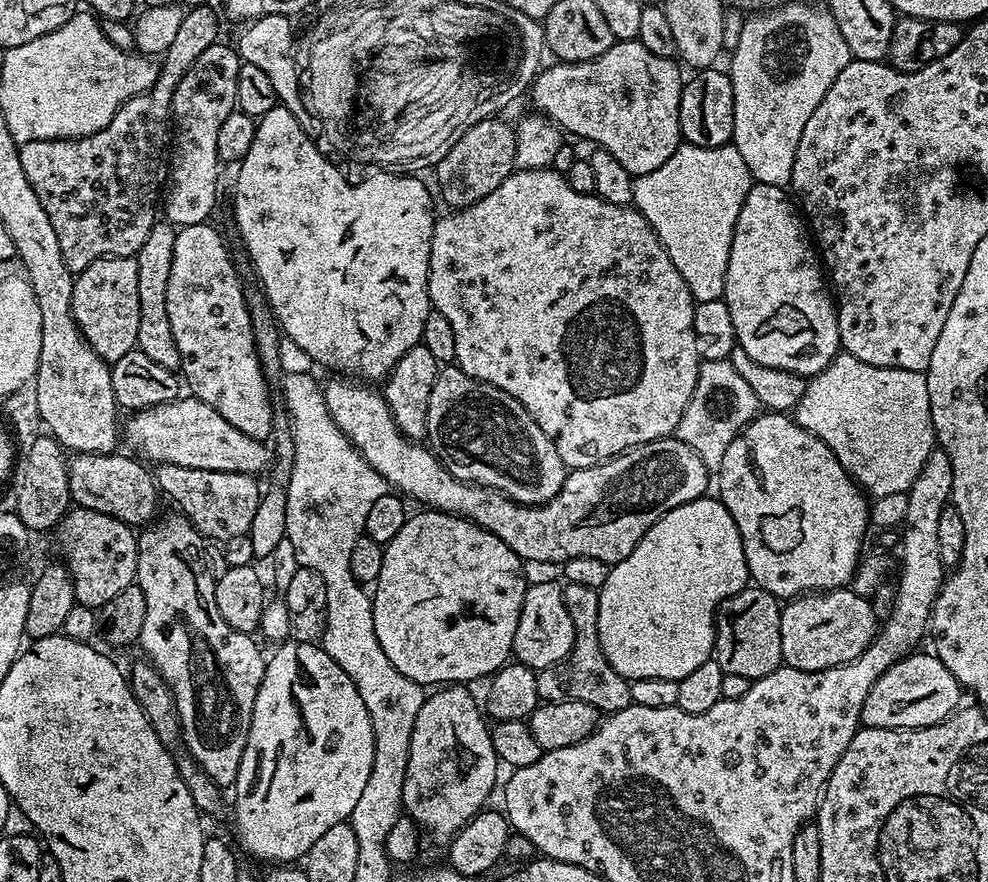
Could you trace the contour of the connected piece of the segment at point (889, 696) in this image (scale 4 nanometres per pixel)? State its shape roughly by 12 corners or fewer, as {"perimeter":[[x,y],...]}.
{"perimeter":[[904,656],[870,686],[866,728],[925,728],[961,707],[937,656]]}

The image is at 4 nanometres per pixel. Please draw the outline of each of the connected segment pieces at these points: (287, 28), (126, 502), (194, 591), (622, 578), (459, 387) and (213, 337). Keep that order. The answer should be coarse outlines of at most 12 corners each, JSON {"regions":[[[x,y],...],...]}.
{"regions":[[[259,16],[234,40],[277,101],[315,137],[318,121],[292,57],[292,16]],[[75,453],[71,503],[147,525],[153,473],[135,455]],[[187,516],[139,533],[138,644],[228,790],[266,656],[214,602]],[[674,506],[608,570],[598,642],[634,681],[713,659],[749,587],[738,522]],[[441,367],[427,443],[464,484],[545,504],[566,469],[506,390]],[[211,223],[166,286],[191,395],[255,440],[274,405],[246,288]]]}

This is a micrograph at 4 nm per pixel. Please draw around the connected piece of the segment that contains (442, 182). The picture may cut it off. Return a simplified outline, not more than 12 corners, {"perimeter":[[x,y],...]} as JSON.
{"perimeter":[[500,118],[459,133],[434,167],[452,210],[474,206],[516,168]]}

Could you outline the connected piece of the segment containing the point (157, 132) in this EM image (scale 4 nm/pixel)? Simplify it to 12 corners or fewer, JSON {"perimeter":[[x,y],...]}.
{"perimeter":[[187,9],[156,83],[102,130],[19,145],[73,274],[135,256],[168,179],[174,92],[220,39]]}

